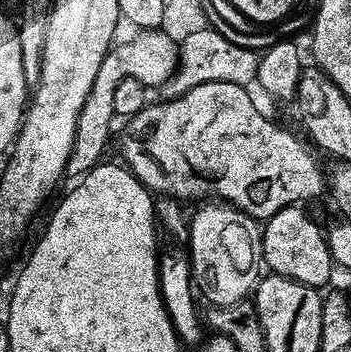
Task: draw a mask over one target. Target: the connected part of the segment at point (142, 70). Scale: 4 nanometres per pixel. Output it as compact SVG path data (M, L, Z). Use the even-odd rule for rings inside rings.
M138 29L131 39L115 42L100 65L100 73L96 73L96 81L92 81L92 89L88 93L88 101L84 101L84 109L80 109L80 117L76 121L76 137L72 145L67 172L74 177L81 176L98 166L106 151L106 142L110 139L110 126L116 122L112 93L116 93L116 85L125 79L141 79L148 81L149 86L158 89L166 83L178 68L178 46L176 39L165 35L162 29Z

